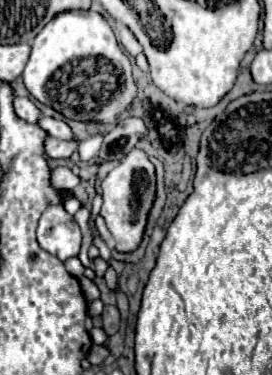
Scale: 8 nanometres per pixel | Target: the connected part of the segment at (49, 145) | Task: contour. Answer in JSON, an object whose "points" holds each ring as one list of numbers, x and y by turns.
{"points":[[47,137,47,139,43,141,43,151,45,151,45,155,47,155,49,159,67,159,67,157,71,157,73,151,77,151,77,145,79,145,79,141,65,143,65,141]]}

